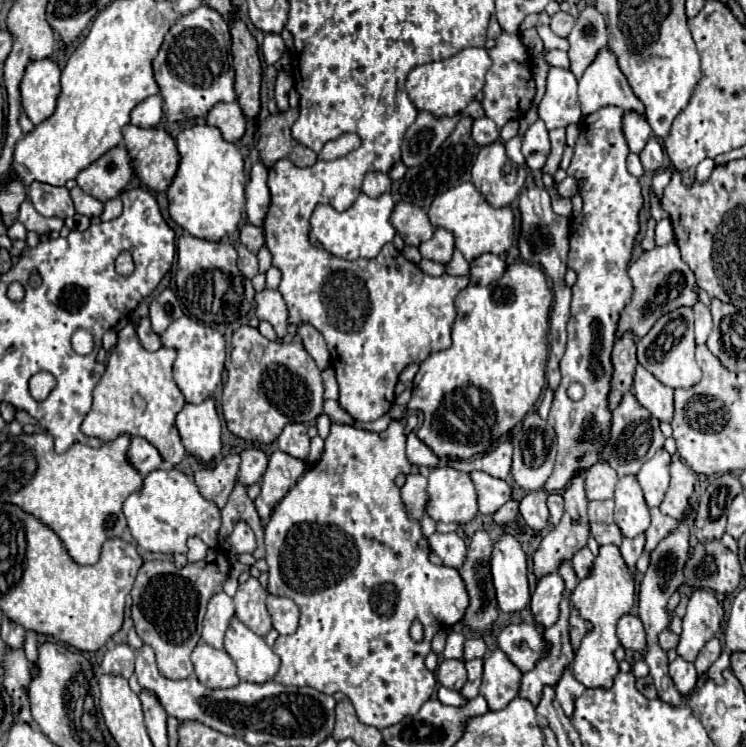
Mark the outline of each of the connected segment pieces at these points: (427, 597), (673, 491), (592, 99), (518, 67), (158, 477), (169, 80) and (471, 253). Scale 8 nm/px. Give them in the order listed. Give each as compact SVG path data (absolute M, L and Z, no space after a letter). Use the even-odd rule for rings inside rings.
M406 416L392 420L382 434L332 424L320 460L278 502L264 528L266 562L270 566L268 592L292 598L300 608L298 630L290 636L280 636L274 644L282 660L274 682L310 686L324 694L344 692L354 704L358 720L378 730L394 726L410 714L418 714L420 706L432 696L436 678L424 666L430 640L438 630L446 630L458 622L470 602L460 572L428 560L428 540L420 524L408 520L400 500L400 488L394 486L394 478L408 474L412 468L406 458L406 422ZM414 620L424 626L424 638L420 642L414 642L410 636Z
M672 454L670 486L660 504L662 514L668 514L672 518L680 518L684 514L688 506L688 498L694 492L694 480L696 480L696 474L690 470L690 466L684 464L678 454Z
M608 46L596 54L592 66L588 66L584 76L578 80L578 98L584 116L604 106L618 106L622 110L636 110L644 114L642 102L628 86L628 80L618 68L616 54L612 54Z
M504 34L496 38L496 46L490 50L492 66L486 72L486 84L482 88L482 108L490 120L496 122L496 128L502 130L502 126L508 120L518 120L522 114L528 112L534 100L534 76L530 68L530 52L524 46L520 34Z
M176 468L150 472L144 478L144 486L126 498L124 516L138 546L150 552L186 554L186 540L190 536L202 538L210 548L224 548L224 540L218 534L220 510L214 502L204 500L196 484Z
M200 6L182 16L170 28L158 56L154 58L154 76L164 98L164 116L170 122L202 118L216 102L234 102L236 90L228 22L208 6Z
M464 182L454 186L452 190L440 194L434 198L430 210L428 210L430 222L434 228L444 228L454 234L456 248L464 254L464 258L470 262L472 258L490 252L496 256L502 256L510 250L514 242L514 212L510 206L494 208L486 202L486 198L474 188L472 182Z

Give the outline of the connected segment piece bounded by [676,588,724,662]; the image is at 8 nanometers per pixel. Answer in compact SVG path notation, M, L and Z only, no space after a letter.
M700 588L694 590L684 614L684 630L680 634L680 644L676 648L678 656L682 656L686 662L694 662L700 648L720 630L722 616L724 610L718 604L714 592Z

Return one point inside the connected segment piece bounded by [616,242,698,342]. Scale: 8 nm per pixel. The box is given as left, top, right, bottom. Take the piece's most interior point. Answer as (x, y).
(661, 285)

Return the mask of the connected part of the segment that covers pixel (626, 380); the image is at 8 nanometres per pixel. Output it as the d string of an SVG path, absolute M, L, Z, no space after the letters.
M624 334L620 340L616 340L612 350L612 386L608 394L608 408L614 410L622 396L630 392L632 380L634 380L634 368L636 368L636 344L630 334Z

